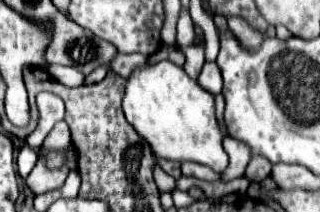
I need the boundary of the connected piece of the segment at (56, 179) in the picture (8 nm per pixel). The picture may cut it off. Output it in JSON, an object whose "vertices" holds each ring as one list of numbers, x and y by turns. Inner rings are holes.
{"vertices":[[39,159,37,165,35,165,35,169,27,175,25,183,27,183,27,187,29,187,35,195,39,195,39,193,47,193,47,191,51,191,51,189,61,187,63,181,65,181,65,177,67,177,67,169,47,171,43,159]]}

